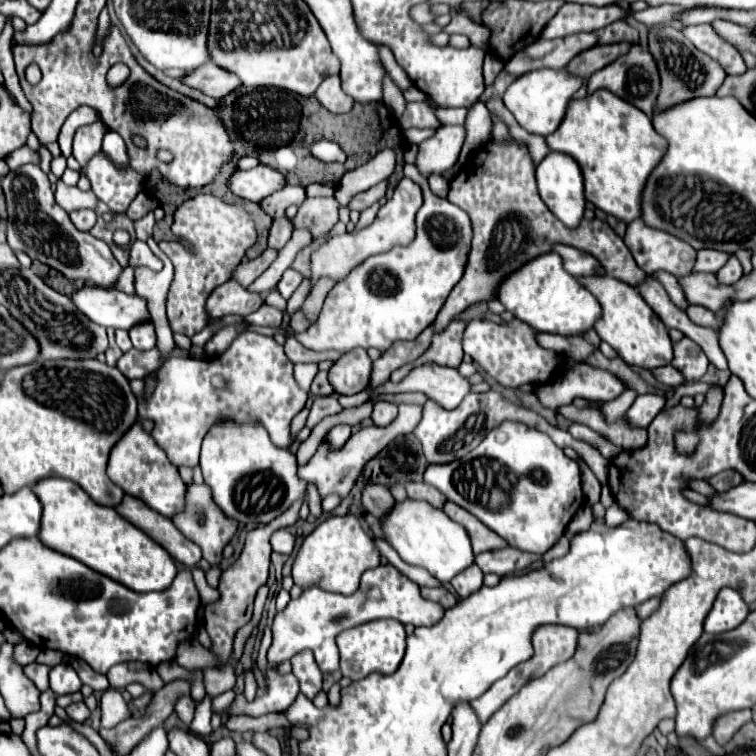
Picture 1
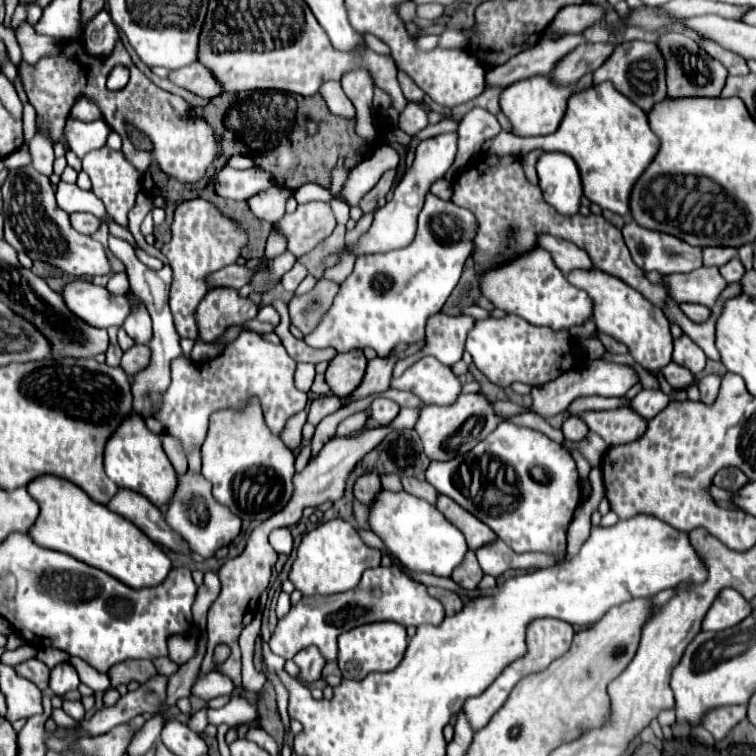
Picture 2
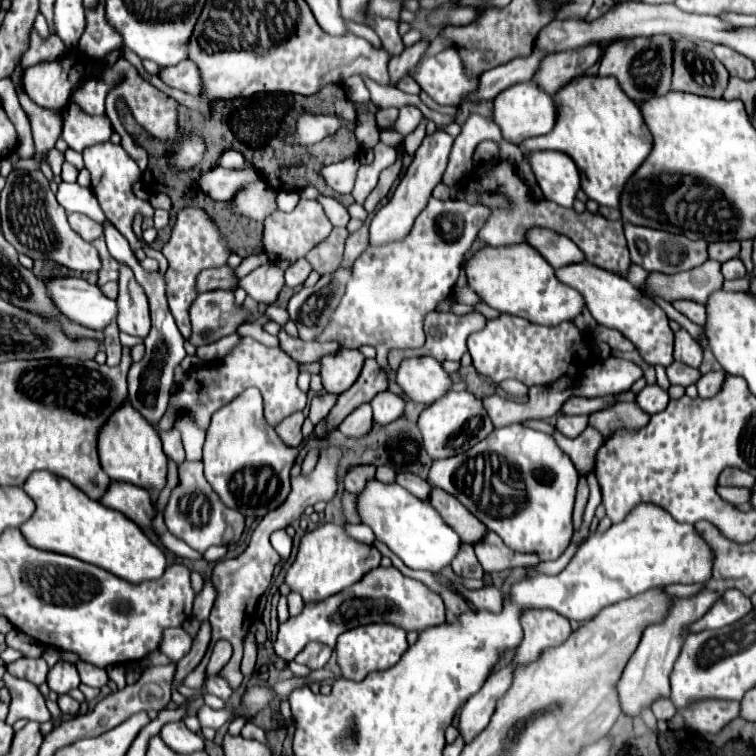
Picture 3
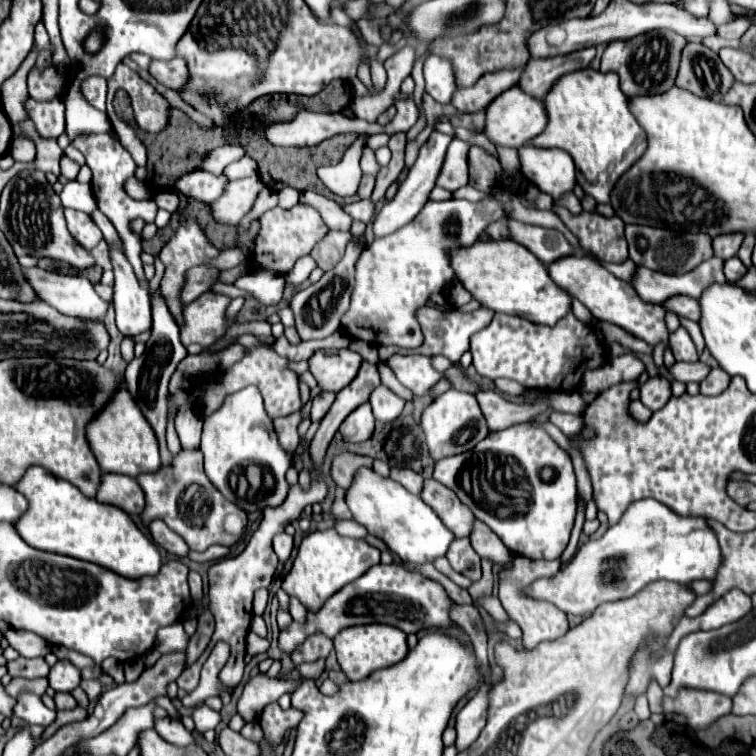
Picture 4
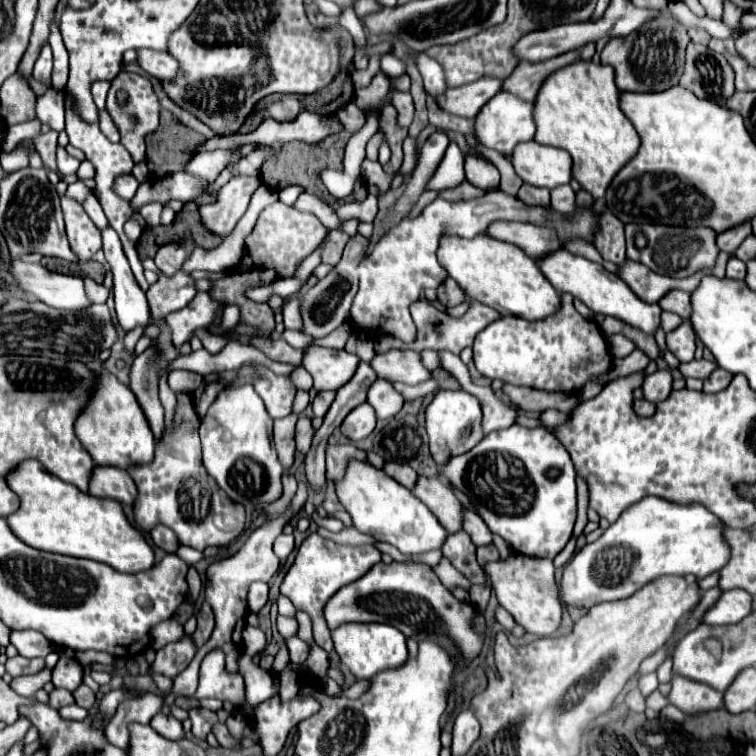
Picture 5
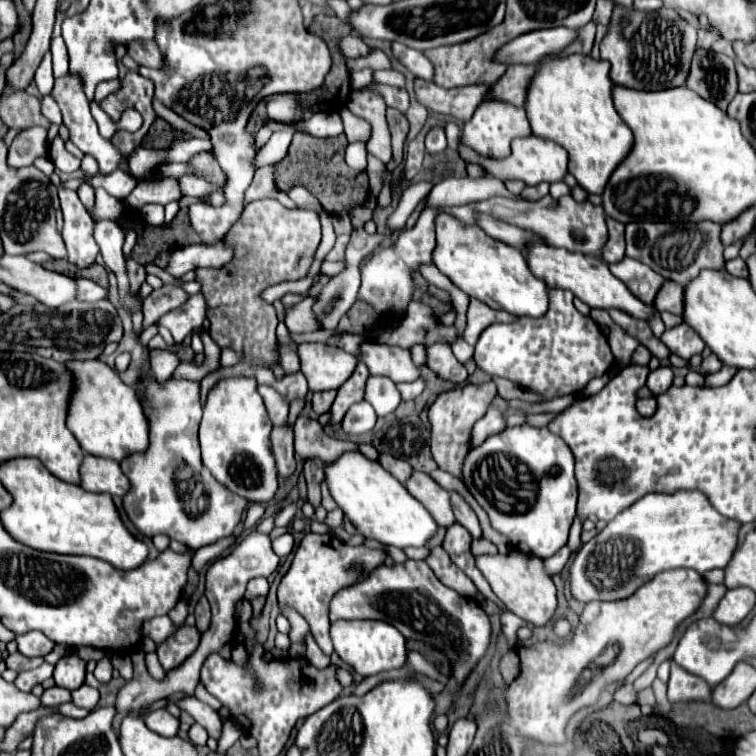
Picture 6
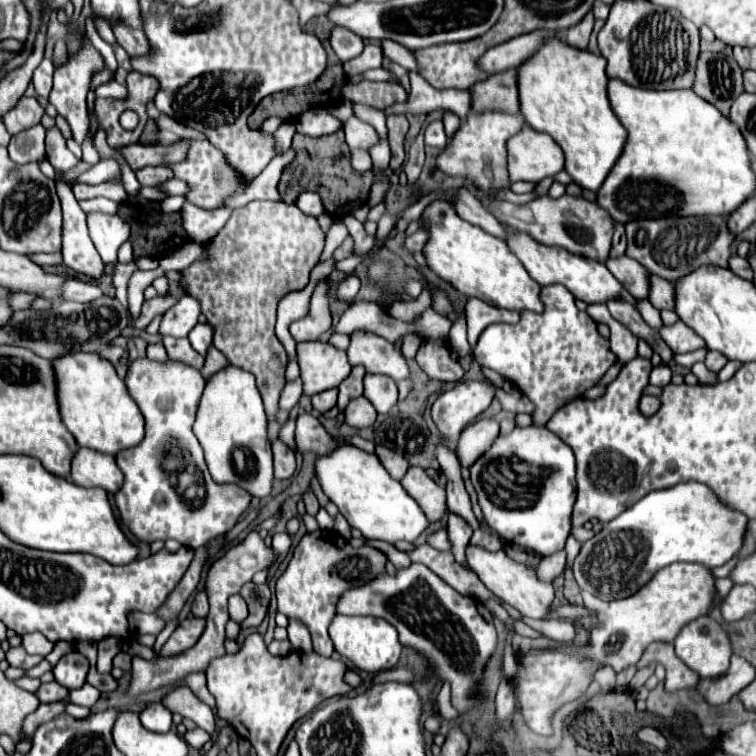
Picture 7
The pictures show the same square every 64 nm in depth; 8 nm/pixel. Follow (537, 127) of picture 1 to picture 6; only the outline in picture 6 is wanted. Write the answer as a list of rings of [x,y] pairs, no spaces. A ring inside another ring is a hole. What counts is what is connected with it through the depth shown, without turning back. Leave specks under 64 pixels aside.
[[[486,100],[480,104],[480,108],[476,108],[474,116],[464,124],[462,136],[460,136],[460,144],[472,148],[474,152],[478,152],[480,156],[490,156],[490,158],[506,158],[510,152],[510,142],[518,136],[528,136],[530,132],[530,124],[526,118],[526,110],[524,108],[516,108],[504,102],[496,102],[496,100]]]

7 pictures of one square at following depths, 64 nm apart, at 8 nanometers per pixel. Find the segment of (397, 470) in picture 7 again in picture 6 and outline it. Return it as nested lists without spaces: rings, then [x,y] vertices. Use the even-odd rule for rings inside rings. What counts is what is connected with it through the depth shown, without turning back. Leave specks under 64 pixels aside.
[[[380,452],[380,456],[378,456],[378,462],[382,464],[382,468],[384,470],[388,470],[398,482],[406,482],[408,480],[408,476],[412,474],[412,468],[404,462],[404,460],[400,460],[400,458],[394,458],[392,454],[386,454],[386,452]]]

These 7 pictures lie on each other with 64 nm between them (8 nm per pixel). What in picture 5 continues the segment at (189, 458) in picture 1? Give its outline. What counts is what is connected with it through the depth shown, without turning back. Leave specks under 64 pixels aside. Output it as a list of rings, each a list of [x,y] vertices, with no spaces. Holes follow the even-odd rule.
[[[244,364],[242,366],[242,374],[234,384],[254,384],[256,392],[260,394],[260,398],[266,404],[268,414],[276,420],[276,418],[284,418],[292,412],[292,402],[294,402],[294,386],[290,382],[288,376],[276,376],[274,372],[258,366],[258,364]],[[254,372],[258,374],[258,378],[254,378]]]

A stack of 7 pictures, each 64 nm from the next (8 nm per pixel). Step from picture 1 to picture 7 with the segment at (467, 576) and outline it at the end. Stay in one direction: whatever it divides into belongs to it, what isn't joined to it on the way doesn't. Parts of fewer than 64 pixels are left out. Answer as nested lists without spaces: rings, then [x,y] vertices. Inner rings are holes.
[[[448,512],[448,518],[446,518],[446,528],[448,528],[448,538],[452,542],[452,552],[456,556],[458,562],[466,564],[466,546],[470,542],[470,536],[472,536],[472,526],[458,514],[454,512]]]

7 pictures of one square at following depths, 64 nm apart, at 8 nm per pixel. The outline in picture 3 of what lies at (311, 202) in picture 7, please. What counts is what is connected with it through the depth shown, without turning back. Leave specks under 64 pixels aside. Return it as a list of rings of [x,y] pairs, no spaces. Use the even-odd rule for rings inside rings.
[[[282,190],[278,194],[278,208],[282,212],[292,212],[294,206],[298,204],[298,200],[300,200],[300,196],[298,196],[296,190]]]

